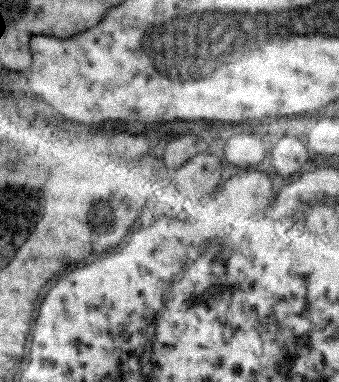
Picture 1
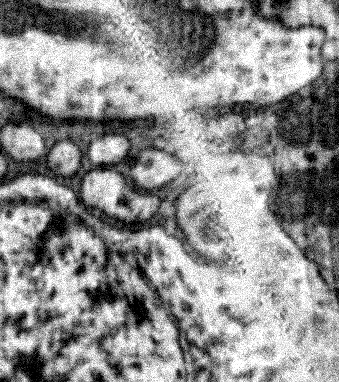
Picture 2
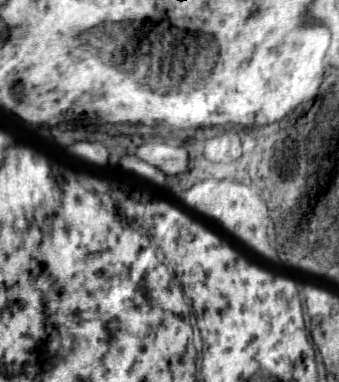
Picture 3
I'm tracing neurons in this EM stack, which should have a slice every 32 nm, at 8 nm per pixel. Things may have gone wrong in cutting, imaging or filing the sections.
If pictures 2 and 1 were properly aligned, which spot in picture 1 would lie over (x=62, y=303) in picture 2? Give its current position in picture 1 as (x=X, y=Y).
(x=268, y=289)

